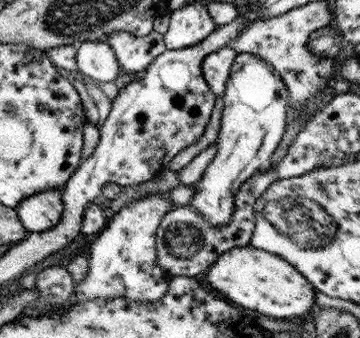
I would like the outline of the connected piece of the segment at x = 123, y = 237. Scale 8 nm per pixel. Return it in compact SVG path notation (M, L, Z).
M167 192L147 194L113 213L90 245L87 275L74 285L73 303L117 297L125 297L135 303L151 303L163 298L170 276L155 266L155 232L163 215L170 210L170 201Z

